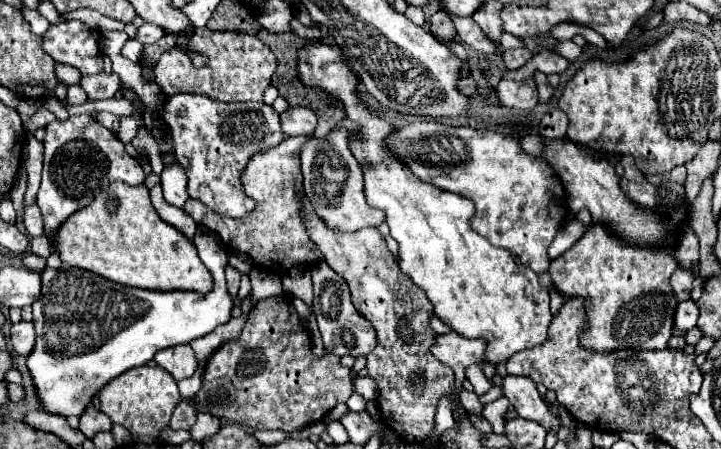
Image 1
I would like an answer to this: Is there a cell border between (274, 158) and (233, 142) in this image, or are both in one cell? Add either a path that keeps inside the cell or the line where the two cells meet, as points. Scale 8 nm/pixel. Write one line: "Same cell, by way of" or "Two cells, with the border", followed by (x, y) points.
Two cells, with the border (252, 208), (255, 208), (255, 202), (252, 202), (252, 199), (244, 194), (243, 186), (240, 182), (241, 173), (252, 154), (276, 147), (286, 138)

